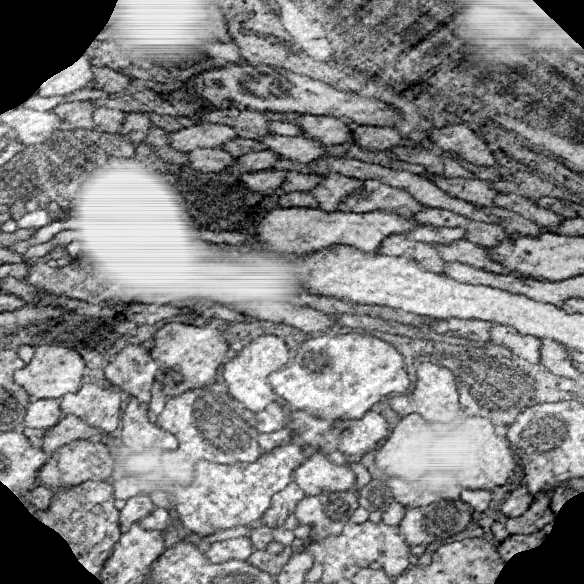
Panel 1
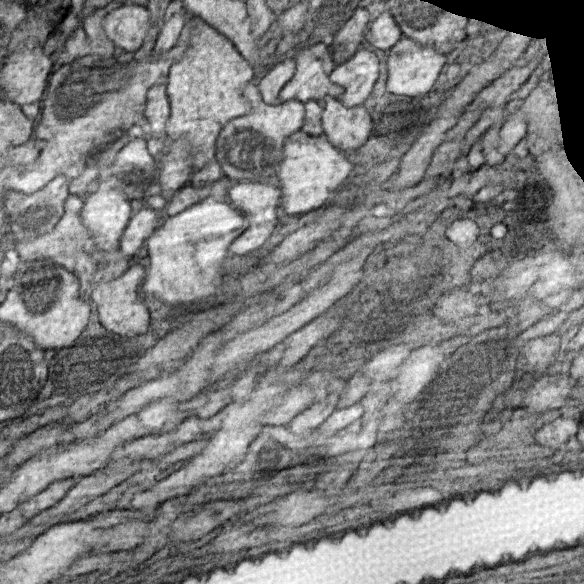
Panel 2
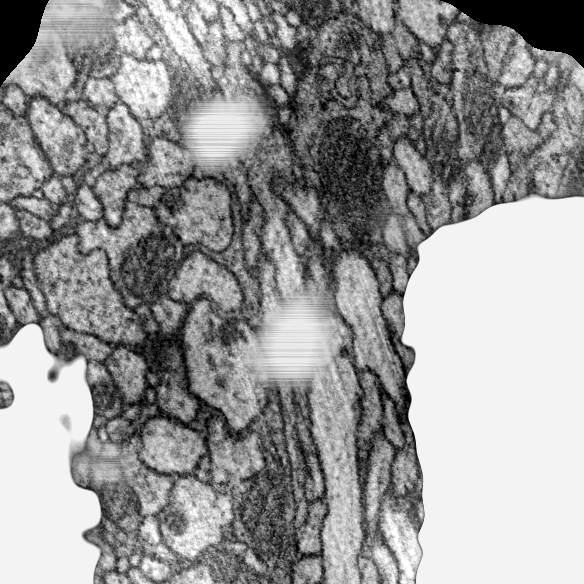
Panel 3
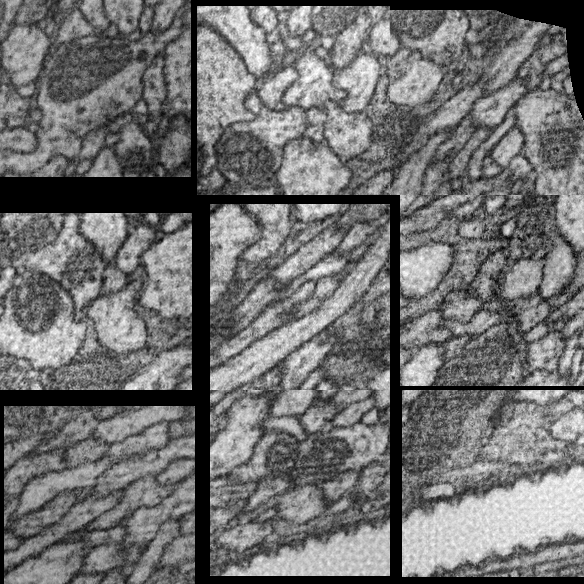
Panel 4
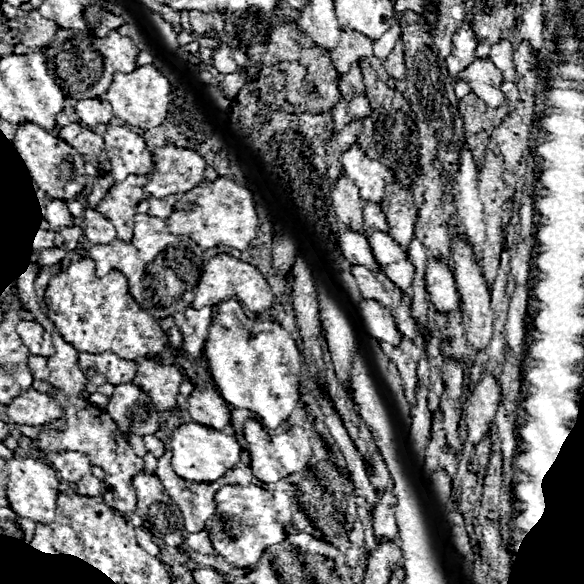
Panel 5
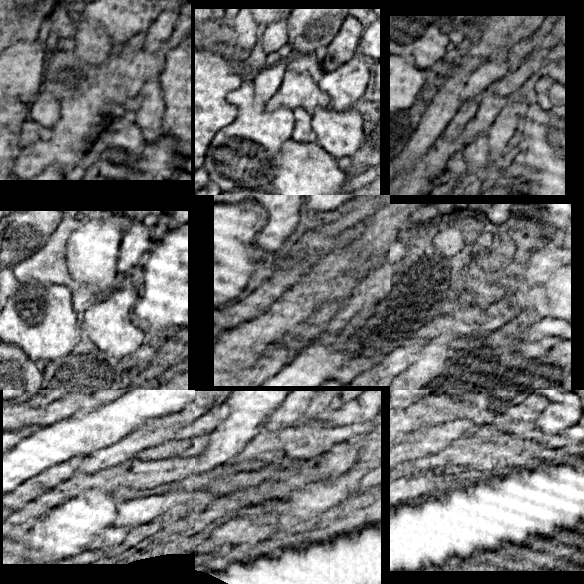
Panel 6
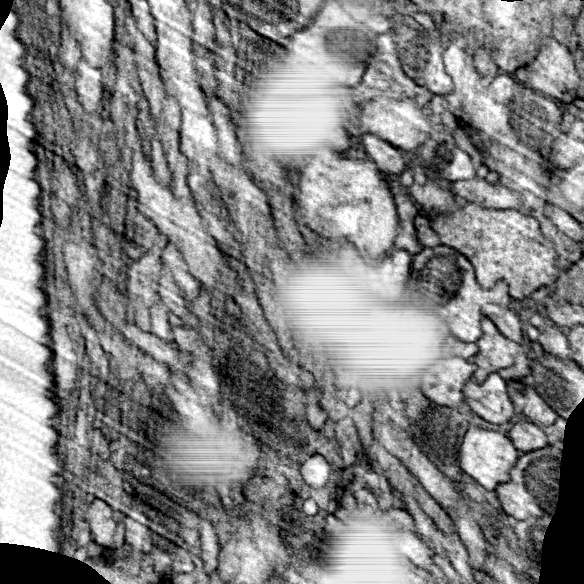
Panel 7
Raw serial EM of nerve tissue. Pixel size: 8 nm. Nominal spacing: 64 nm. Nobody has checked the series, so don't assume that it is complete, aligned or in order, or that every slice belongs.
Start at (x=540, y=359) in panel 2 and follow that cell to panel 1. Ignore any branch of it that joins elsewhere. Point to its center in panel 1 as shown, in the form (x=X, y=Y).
(x=110, y=80)

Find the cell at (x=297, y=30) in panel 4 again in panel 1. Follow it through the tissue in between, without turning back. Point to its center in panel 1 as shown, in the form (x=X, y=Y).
(x=129, y=485)

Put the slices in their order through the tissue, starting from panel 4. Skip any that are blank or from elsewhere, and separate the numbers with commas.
4, 2, 7, 6, 5, 3, 1

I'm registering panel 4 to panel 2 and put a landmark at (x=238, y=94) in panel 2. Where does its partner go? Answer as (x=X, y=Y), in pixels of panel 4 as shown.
(x=240, y=99)

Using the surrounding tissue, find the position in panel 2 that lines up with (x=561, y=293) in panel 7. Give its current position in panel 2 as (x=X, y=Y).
(x=238, y=28)

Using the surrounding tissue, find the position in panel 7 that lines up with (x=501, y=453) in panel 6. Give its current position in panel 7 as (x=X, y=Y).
(x=78, y=460)

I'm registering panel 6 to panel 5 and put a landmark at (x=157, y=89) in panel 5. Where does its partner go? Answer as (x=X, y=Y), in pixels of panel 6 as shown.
(x=403, y=97)

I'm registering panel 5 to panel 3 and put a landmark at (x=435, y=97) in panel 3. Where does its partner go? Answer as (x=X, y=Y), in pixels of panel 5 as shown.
(x=387, y=86)

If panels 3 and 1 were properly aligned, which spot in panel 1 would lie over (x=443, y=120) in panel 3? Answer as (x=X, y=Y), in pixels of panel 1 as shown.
(x=173, y=96)

